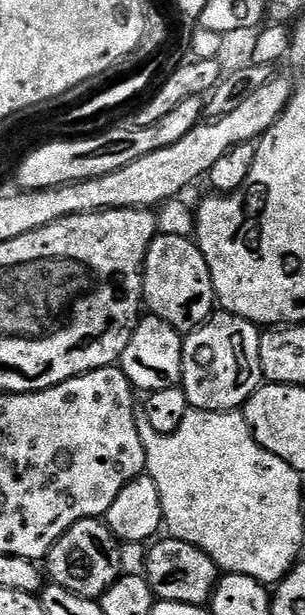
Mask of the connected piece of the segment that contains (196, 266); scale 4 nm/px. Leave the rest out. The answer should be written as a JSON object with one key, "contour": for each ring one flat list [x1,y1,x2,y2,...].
{"contour":[[159,234,151,241,143,261,143,301,154,317,180,332,204,326,216,313,217,299,209,264,191,238]]}

